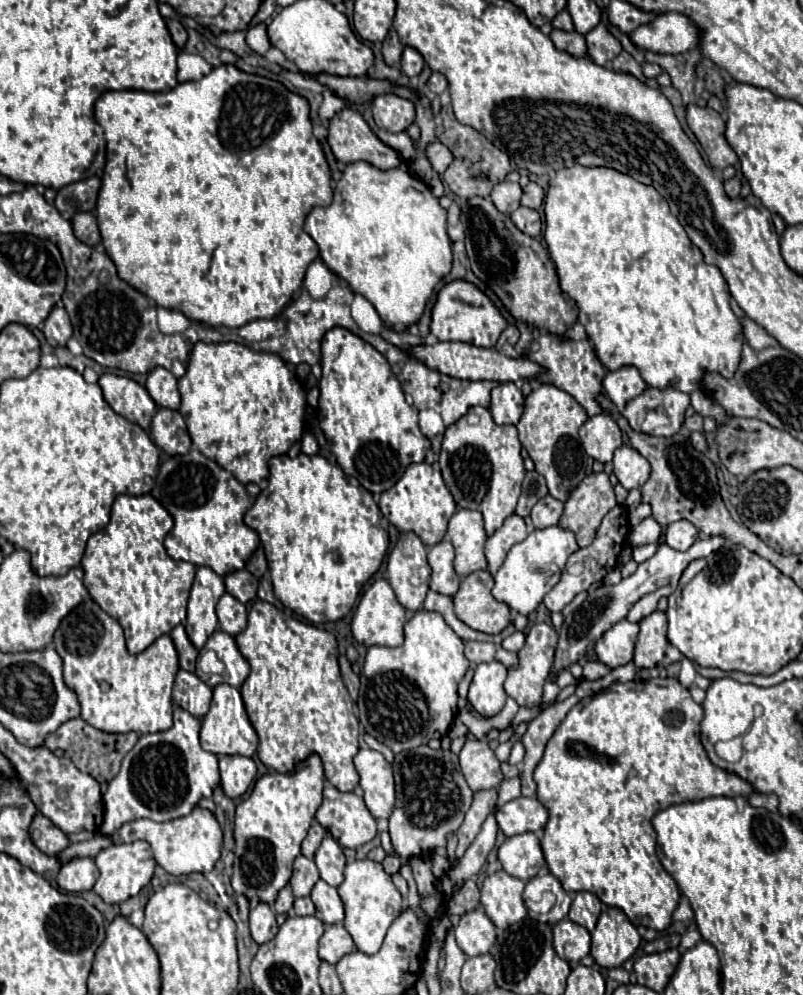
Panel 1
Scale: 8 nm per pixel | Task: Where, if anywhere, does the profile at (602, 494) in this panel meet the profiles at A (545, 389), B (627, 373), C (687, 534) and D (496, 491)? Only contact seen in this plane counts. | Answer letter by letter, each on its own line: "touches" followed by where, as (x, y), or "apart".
A: touches (576, 486)
B: apart
C: apart
D: apart

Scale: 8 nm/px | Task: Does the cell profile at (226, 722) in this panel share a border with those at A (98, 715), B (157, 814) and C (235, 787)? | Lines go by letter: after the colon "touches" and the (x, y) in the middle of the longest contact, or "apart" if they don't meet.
A: apart
B: touches (200, 743)
C: touches (235, 754)

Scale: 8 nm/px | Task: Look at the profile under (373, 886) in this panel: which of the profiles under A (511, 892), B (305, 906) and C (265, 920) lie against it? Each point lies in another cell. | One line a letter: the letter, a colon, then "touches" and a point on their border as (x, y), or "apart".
A: apart
B: apart
C: apart

